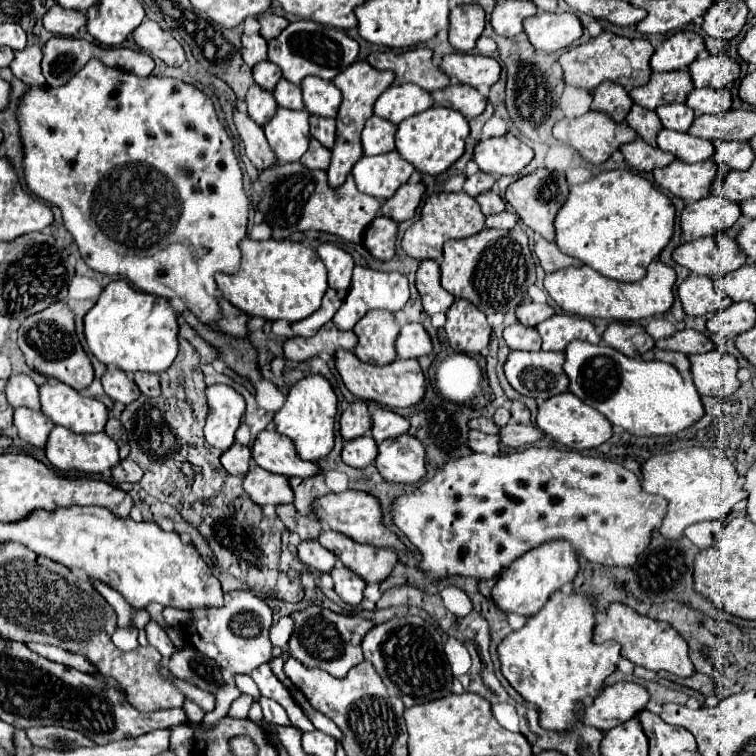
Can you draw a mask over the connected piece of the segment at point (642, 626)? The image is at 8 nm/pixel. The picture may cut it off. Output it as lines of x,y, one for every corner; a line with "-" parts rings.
610,603
606,609
606,617
594,627
594,637
592,637
594,643
604,643
610,639
622,645
622,657
630,659
634,665
642,665
644,669
668,671
678,677
690,677
690,673
694,671
692,661
688,657
686,641
670,625
638,615
634,609
626,605

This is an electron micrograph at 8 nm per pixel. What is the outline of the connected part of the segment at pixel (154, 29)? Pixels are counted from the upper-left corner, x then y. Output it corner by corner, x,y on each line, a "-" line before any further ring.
146,19
142,25
134,29
134,39
138,47
142,47
148,55
162,59
166,65
180,67
186,61
182,45
166,31
160,29
156,21

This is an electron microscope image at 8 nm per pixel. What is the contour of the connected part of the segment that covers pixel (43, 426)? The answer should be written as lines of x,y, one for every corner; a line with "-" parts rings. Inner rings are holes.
18,407
14,411
14,427
18,431
18,437
34,447
44,447
46,437
54,423
42,413
28,407

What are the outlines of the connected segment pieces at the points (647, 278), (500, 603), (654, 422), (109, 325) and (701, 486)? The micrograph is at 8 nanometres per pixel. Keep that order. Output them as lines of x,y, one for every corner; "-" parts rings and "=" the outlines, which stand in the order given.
652,261
646,269
646,275
636,283
620,283
608,279
594,271
590,265
582,267
564,267
544,277
544,287
548,295
568,313
582,315
582,317
604,317
616,321
638,321
644,317
666,313
674,303
674,281
676,273
672,267
=
550,541
518,557
508,569
502,571
500,579
492,587
492,601
504,613
518,613
522,617
532,617
548,601
548,597
562,585
574,581
578,573
578,559
574,549
566,541
=
572,341
564,353
570,391
598,409
612,425
632,435
672,435
694,425
704,415
694,383
684,379
670,363
636,361
604,343
590,345
586,341
=
112,281
84,317
86,341
94,357
126,373
162,373
178,355
178,311
168,299
136,291
128,281
=
690,447
674,453
654,455
642,465
642,487
646,493
662,495
668,501
668,513
660,533
666,539
682,537
684,529
700,521
724,521
732,507
748,493
738,485
738,473
720,449

